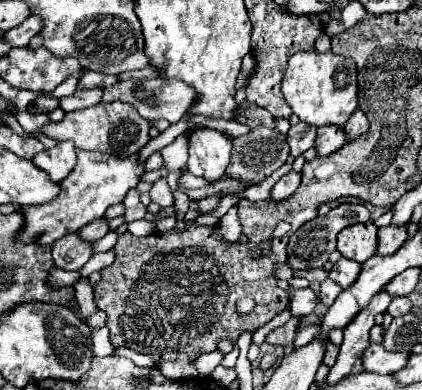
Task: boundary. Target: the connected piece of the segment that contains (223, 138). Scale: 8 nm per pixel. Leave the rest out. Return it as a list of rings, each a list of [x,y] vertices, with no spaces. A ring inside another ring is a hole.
[[[199,127],[193,131],[189,141],[187,171],[207,179],[209,183],[225,179],[231,159],[231,139],[221,131]]]

